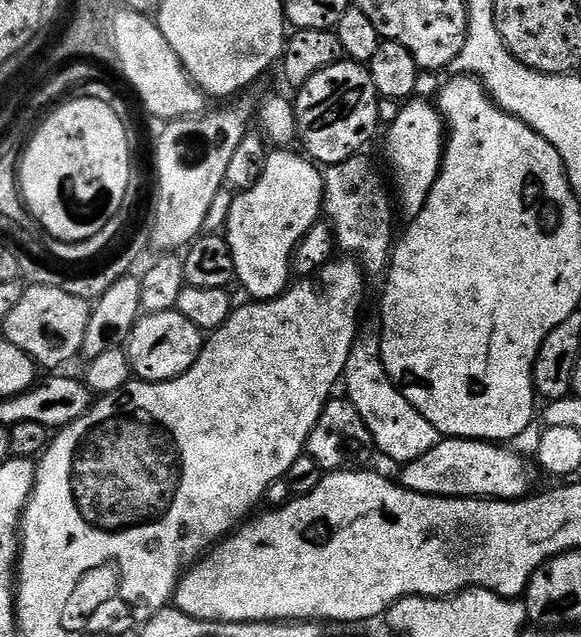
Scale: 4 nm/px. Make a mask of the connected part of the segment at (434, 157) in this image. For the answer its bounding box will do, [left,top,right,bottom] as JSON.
[384,100,446,220]

